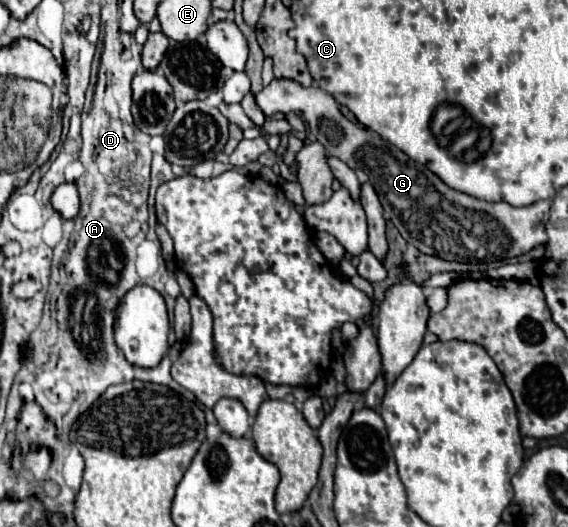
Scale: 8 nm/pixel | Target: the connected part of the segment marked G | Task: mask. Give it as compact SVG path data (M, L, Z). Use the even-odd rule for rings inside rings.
M274 79L258 93L256 105L264 111L264 115L296 113L306 123L308 133L326 147L328 155L334 155L344 163L364 161L362 169L370 177L370 183L380 197L384 217L390 219L400 235L424 255L456 263L468 263L470 257L476 261L484 261L486 255L522 255L534 245L546 243L544 223L548 221L550 211L548 201L514 207L504 201L488 203L454 191L422 163L406 157L394 145L384 141L378 133L370 129L354 129L358 125L344 121L344 115L338 111L338 103L334 101L334 97L316 85L302 87L290 79Z

